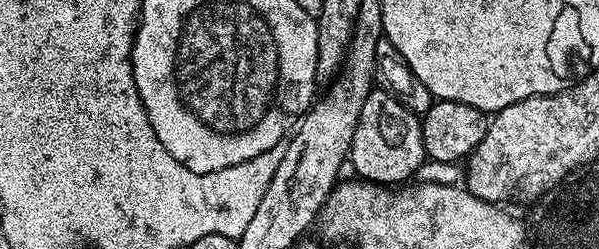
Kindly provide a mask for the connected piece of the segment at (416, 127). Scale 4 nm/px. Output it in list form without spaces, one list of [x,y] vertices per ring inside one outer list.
[[[373,90],[366,102],[362,102],[362,114],[358,114],[358,126],[354,130],[350,168],[361,180],[371,180],[374,184],[400,186],[411,176],[415,177],[425,163],[422,142],[422,120],[402,102],[398,102],[389,92]]]

